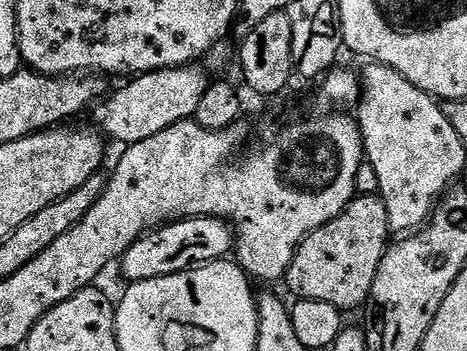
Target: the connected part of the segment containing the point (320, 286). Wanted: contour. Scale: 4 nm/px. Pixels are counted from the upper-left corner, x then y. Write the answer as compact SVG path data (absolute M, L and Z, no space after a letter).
M378 195L353 197L351 203L337 217L308 234L296 248L286 278L286 284L293 293L293 298L301 301L318 299L318 303L330 303L330 307L341 311L356 309L359 305L361 308L374 287L374 275L378 275L378 263L382 263L382 255L388 250L390 244L388 236L390 230L384 200Z

